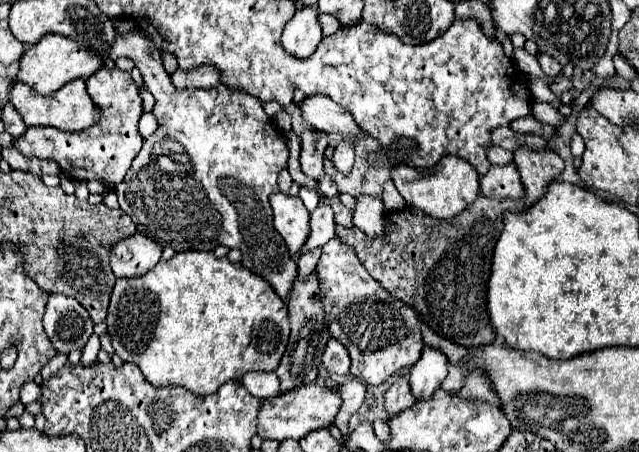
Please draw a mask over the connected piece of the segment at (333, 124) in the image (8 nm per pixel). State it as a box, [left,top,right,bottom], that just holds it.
[300,95,366,141]

